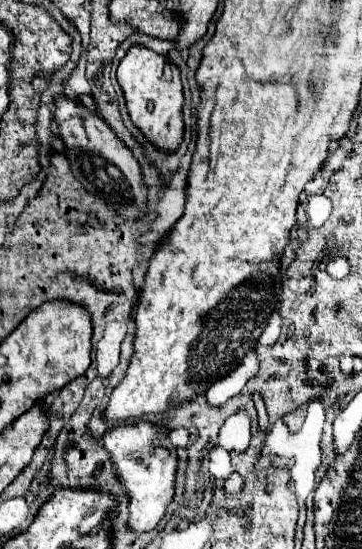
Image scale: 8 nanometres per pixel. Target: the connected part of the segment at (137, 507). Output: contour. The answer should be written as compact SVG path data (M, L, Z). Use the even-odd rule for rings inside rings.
M139 420L137 424L119 424L105 432L103 444L113 458L119 480L129 492L131 530L151 532L165 516L165 510L175 496L175 476L177 476L179 456L177 456L177 448L169 440L167 428L149 420Z

